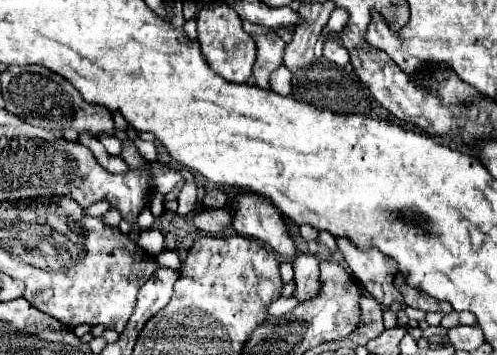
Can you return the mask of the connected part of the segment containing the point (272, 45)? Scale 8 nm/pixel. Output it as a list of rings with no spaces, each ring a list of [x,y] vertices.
[[[270,32],[266,36],[252,36],[252,38],[258,44],[258,56],[254,64],[254,82],[258,88],[270,88],[268,74],[274,72],[278,66],[282,66],[286,44],[278,38],[276,32]]]

